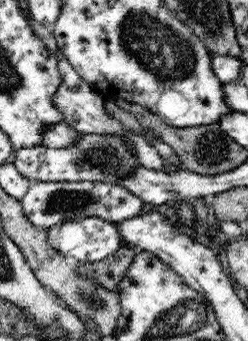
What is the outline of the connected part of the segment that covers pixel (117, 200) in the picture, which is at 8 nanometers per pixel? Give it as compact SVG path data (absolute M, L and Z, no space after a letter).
M31 181L27 192L21 199L24 213L30 223L46 233L52 227L66 221L82 221L82 219L88 217L96 217L110 223L119 224L126 219L133 219L145 213L144 203L144 200L129 192L124 186L102 181Z

